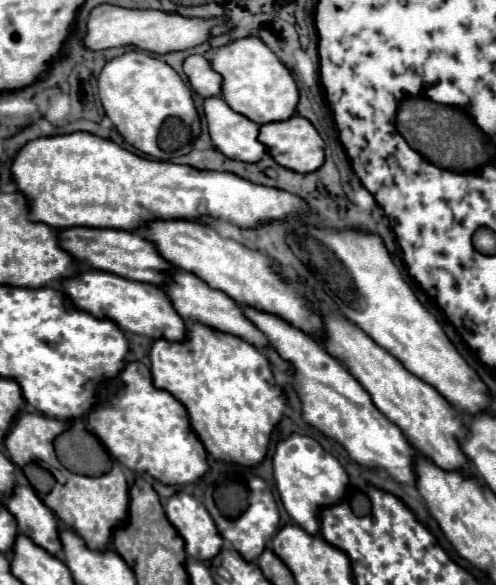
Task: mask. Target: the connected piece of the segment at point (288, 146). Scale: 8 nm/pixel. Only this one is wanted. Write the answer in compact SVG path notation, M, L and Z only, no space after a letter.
M295 114L287 120L279 120L279 122L269 122L269 124L263 124L261 130L259 130L259 142L263 146L267 146L267 154L281 166L289 168L289 170L295 170L295 172L315 172L325 156L323 156L323 140L319 136L319 132L313 128L313 124Z

